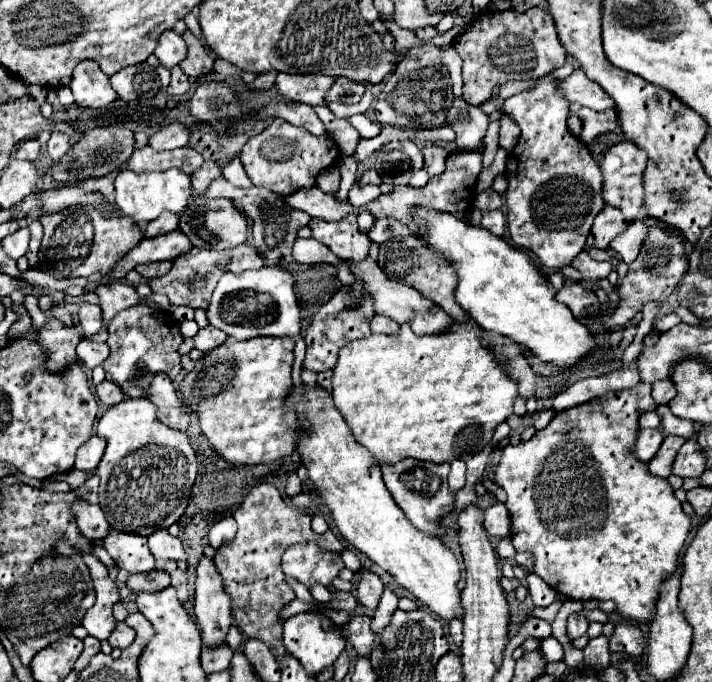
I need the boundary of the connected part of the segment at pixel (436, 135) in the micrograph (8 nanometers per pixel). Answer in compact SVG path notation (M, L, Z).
M442 127L438 129L424 129L416 134L416 140L442 140L455 141L456 134L451 127Z

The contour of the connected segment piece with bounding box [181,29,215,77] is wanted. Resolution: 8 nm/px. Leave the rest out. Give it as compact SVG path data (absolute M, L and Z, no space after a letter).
M187 29L181 37L185 39L185 43L187 43L187 47L189 47L187 57L185 57L183 63L181 63L181 69L183 69L189 77L199 77L199 75L203 75L203 73L209 73L211 67L213 67L215 57L213 57L209 51L205 51L203 43L201 43L189 29Z

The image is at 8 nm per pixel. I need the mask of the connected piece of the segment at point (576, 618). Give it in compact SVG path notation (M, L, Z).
M575 613L567 619L567 639L573 641L577 637L583 637L587 633L589 621L583 617L583 613Z

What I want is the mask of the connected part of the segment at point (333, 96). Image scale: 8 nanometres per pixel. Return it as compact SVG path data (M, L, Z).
M339 77L335 81L335 85L329 89L329 93L325 95L325 99L327 101L339 101L345 105L353 105L353 103L361 101L363 91L365 91L365 83L357 83L353 79Z

